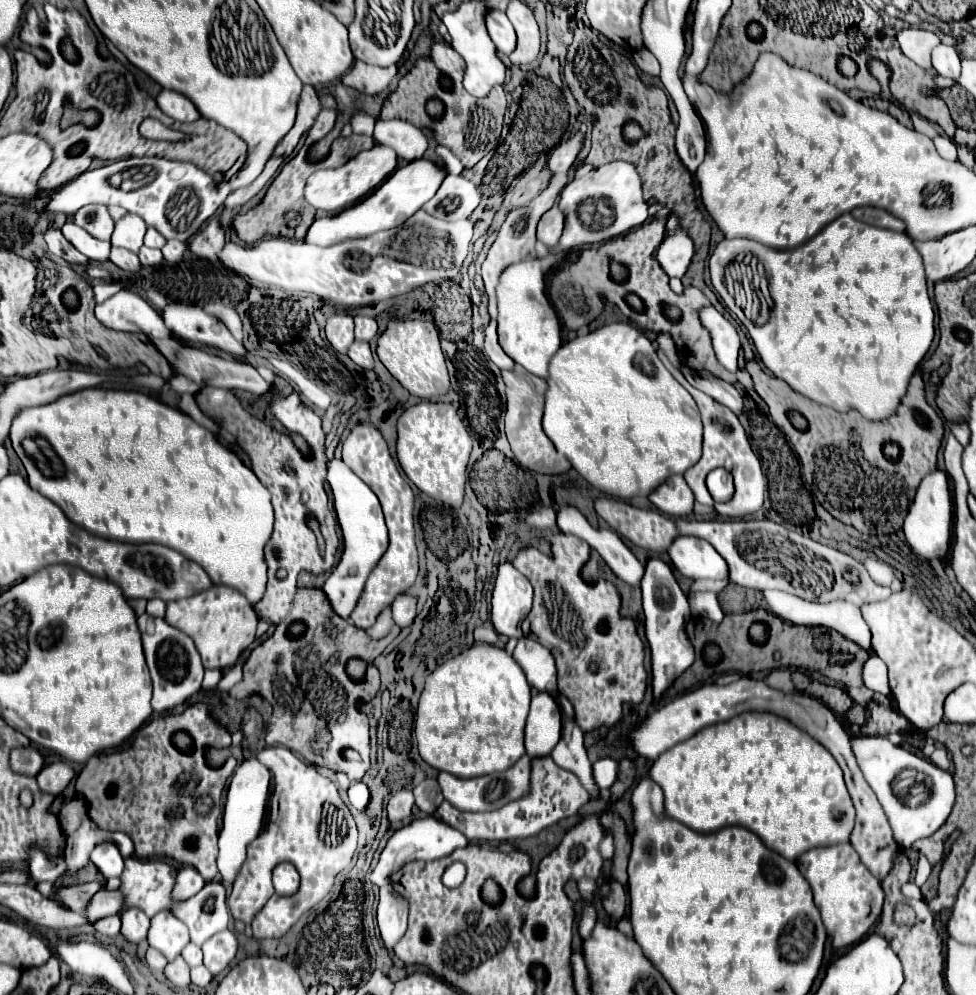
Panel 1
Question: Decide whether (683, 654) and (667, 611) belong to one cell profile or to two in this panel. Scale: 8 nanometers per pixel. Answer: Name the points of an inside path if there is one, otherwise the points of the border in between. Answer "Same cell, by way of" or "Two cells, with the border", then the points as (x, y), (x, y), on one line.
Same cell, by way of (673, 624)

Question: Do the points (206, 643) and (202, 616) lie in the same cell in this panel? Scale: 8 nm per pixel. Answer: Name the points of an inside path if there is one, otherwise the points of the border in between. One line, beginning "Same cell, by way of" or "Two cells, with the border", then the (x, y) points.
Same cell, by way of (204, 630)

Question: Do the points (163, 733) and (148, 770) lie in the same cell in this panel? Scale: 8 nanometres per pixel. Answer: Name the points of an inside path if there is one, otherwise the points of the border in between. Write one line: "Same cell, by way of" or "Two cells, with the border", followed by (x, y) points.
Same cell, by way of (159, 753)

